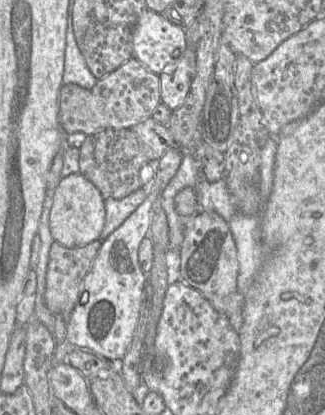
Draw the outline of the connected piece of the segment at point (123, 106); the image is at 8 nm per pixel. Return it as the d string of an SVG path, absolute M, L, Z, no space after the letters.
M132 57L115 71L97 80L91 89L84 89L77 84L62 85L58 120L64 135L81 132L88 136L104 129L132 129L152 117L160 103L159 75L152 73Z

